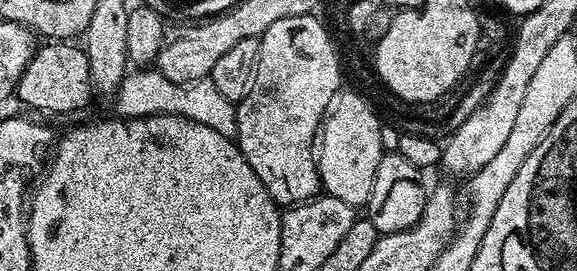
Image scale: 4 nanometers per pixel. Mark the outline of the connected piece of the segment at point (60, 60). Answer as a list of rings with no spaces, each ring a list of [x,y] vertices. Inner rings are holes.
[[[75,43],[40,44],[21,75],[17,97],[29,108],[40,109],[43,113],[75,113],[85,108],[93,98],[87,52]]]

